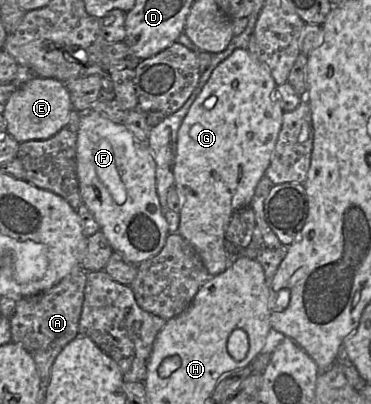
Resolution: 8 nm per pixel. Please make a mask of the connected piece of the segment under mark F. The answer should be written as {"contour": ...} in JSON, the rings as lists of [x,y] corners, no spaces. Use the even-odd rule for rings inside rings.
{"contour":[[[88,110],[81,113],[76,143],[77,178],[82,204],[92,213],[114,252],[138,265],[155,257],[169,235],[156,188],[156,163],[145,142],[138,141],[123,123],[114,123]]]}

